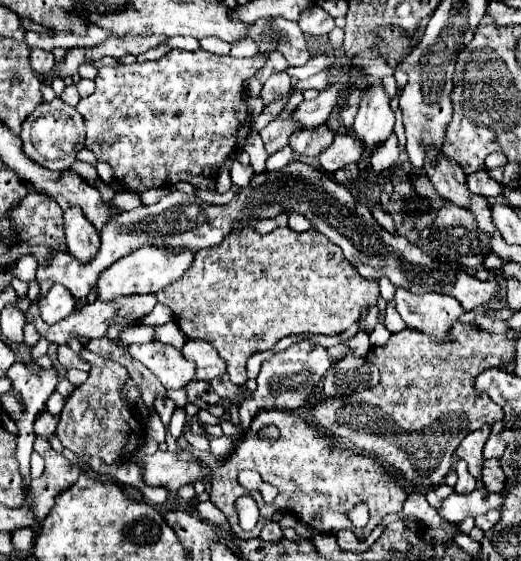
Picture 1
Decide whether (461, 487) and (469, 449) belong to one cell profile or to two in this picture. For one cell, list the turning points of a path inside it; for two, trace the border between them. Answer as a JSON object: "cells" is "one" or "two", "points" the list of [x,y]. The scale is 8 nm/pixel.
{"cells":"two","points":[[460,459],[466,462],[466,467],[468,467],[470,475],[473,475],[474,479],[477,479],[479,482]]}

